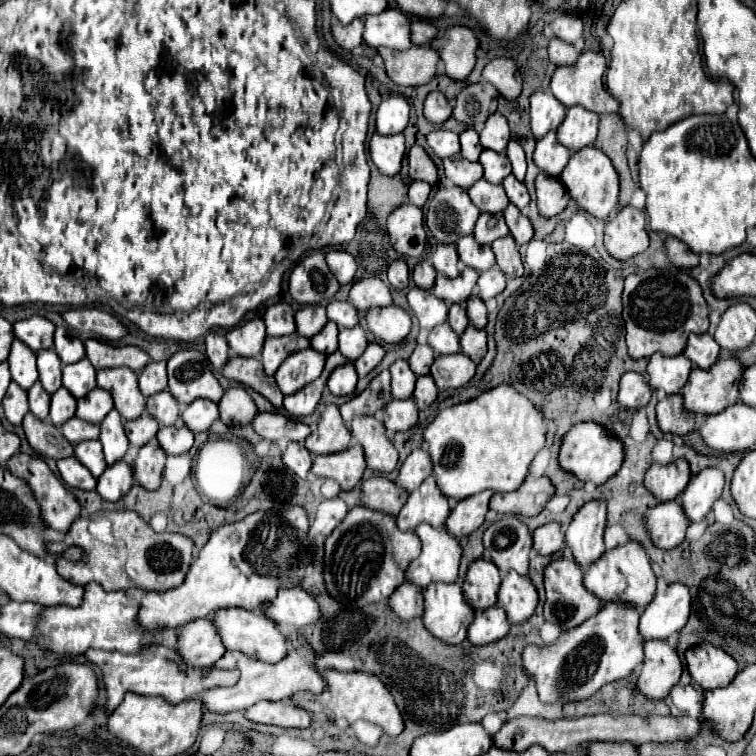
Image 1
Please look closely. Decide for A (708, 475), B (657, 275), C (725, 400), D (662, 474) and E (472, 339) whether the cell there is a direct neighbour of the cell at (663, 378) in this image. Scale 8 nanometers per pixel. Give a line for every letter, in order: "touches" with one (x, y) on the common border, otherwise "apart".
A: apart
B: touches (664, 354)
C: touches (686, 380)
D: apart
E: apart

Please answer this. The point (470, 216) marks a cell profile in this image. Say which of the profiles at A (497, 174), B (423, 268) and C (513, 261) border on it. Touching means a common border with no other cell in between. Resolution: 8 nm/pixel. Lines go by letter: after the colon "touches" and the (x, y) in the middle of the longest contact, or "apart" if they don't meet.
A: apart
B: apart
C: apart

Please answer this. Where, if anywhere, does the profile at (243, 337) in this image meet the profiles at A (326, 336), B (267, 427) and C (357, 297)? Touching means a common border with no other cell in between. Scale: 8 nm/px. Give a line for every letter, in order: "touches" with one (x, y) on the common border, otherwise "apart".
A: apart
B: apart
C: apart

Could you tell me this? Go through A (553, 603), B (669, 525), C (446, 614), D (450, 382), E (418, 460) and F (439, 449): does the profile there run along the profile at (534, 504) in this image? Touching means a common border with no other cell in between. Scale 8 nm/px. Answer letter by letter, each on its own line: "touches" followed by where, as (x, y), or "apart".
A: apart
B: apart
C: apart
D: apart
E: apart
F: touches (511, 491)

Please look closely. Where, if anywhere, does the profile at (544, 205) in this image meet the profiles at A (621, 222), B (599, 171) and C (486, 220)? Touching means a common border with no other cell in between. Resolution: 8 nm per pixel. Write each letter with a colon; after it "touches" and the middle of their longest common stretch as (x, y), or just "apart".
A: apart
B: touches (564, 188)
C: apart

